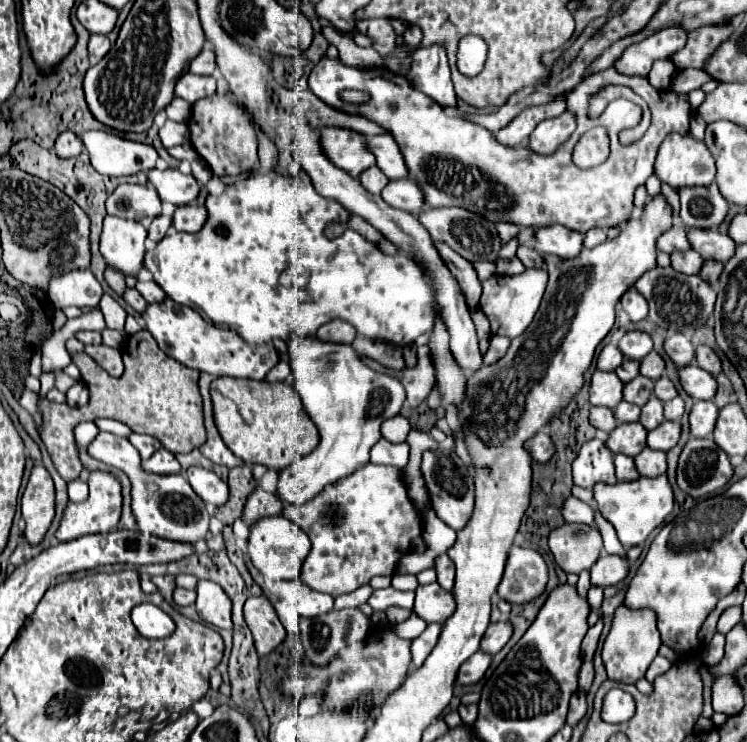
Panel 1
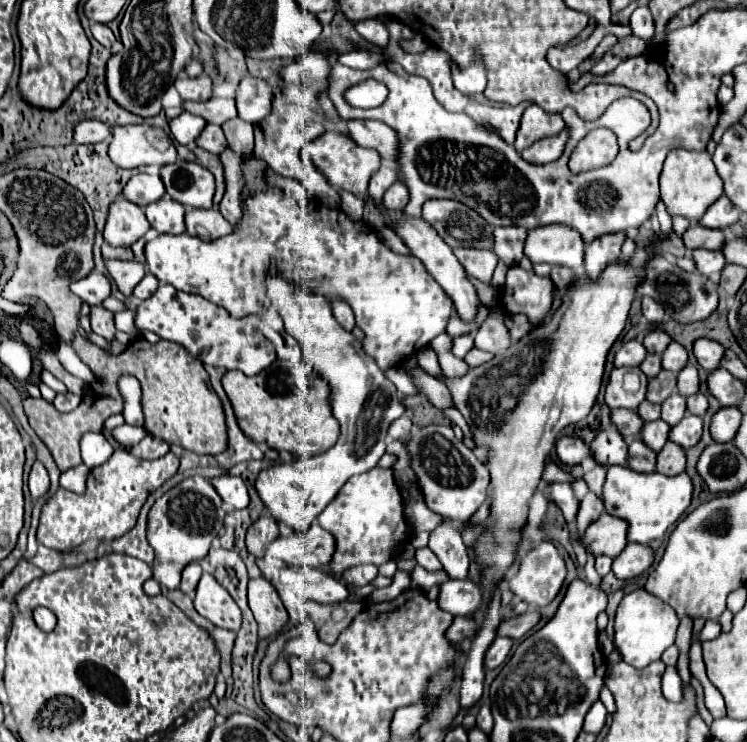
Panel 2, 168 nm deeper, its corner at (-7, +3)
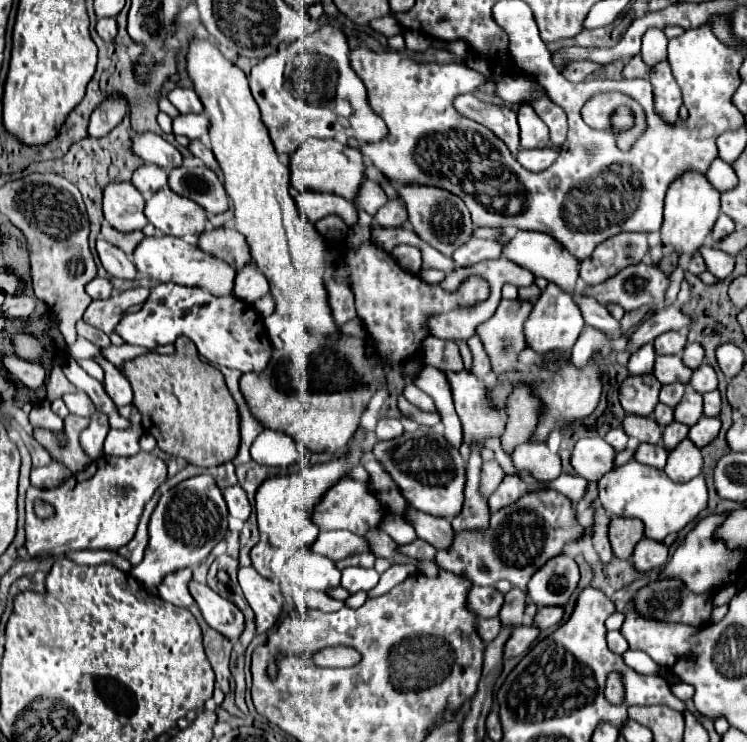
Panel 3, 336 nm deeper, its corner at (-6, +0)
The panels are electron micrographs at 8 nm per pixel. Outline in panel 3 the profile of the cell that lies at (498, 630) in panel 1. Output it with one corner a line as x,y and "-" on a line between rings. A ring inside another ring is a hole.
541,607
533,619
533,627
537,627
539,631
559,623
563,617
563,609
561,607

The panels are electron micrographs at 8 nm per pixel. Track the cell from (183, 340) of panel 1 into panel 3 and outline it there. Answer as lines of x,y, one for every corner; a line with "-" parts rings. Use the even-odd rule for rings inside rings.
175,283
157,285
143,307
137,313
125,315
115,331
129,345
139,345
153,349
157,345
169,345
179,335
189,337
199,355
205,357
211,365
223,365
237,369
241,373
263,371
271,359
273,347
267,337
263,317
237,297
215,297
199,287
183,287

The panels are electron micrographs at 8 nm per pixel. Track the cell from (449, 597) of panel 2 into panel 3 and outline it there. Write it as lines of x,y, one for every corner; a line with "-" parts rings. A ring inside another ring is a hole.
471,587
471,593
467,593
467,605
473,609
471,613
479,617
497,617
503,595
495,587

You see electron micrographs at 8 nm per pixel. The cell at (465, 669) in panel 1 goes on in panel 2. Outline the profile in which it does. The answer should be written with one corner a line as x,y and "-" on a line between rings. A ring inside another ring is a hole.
498,636
498,638
492,642
490,650
486,652
486,658
484,658
486,668
496,668
496,666
500,666
500,664
506,660
506,656
508,656
508,652
510,652
512,644
514,644
514,640
512,640
512,638

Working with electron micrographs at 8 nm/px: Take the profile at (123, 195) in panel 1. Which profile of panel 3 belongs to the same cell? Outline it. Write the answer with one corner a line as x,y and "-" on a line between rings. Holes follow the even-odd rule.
141,165
135,173
133,173
133,181
131,181
143,197
151,197
153,193
157,193
159,189
163,189
167,185
167,173
163,169
159,169
157,165

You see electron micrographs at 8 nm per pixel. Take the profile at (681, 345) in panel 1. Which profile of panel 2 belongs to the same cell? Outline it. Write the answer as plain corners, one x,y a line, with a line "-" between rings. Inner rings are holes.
700,338
694,344
694,354
696,354
698,362
704,366
704,370
708,370
708,372
720,368
720,360
722,360
724,352
726,352
726,348
716,340

